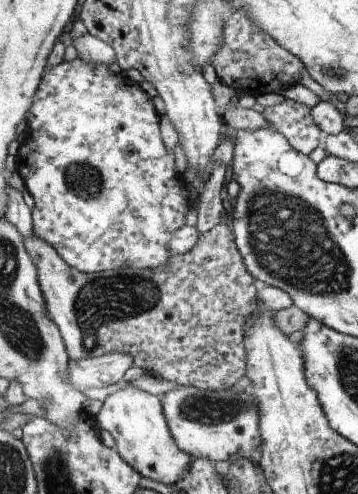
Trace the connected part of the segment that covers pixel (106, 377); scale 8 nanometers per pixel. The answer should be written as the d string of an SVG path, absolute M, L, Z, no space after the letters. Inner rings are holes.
M110 354L95 357L93 360L71 361L73 365L73 384L81 392L88 387L106 387L123 380L127 370L134 366L131 355Z

